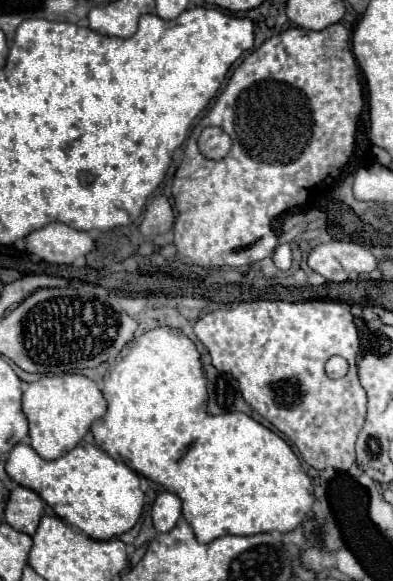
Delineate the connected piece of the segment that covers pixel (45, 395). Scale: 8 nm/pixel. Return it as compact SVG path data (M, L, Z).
M65 373L43 377L35 383L29 383L23 391L23 413L29 421L29 439L31 447L47 461L59 459L71 451L89 431L95 419L101 419L107 411L107 401L103 399L97 383L79 373Z

